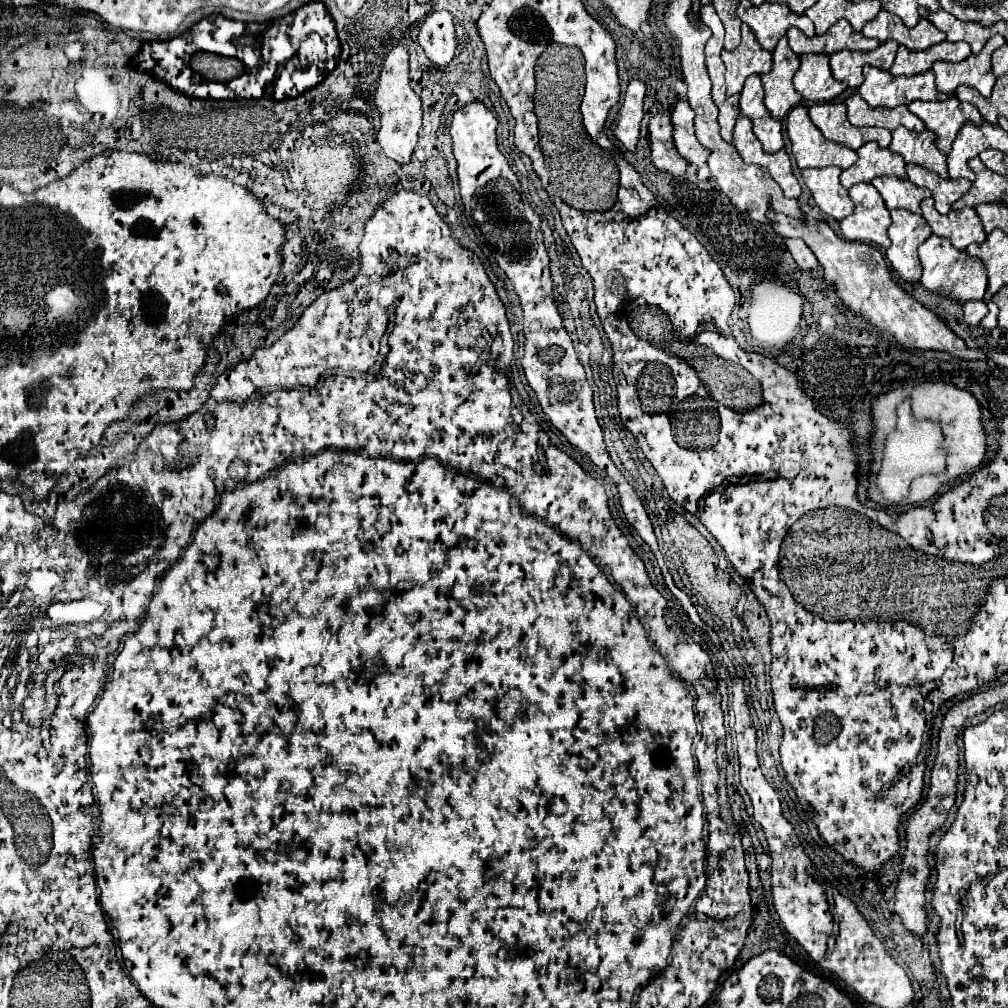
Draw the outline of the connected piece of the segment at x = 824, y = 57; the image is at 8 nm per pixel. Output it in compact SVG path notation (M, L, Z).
M804 54L794 74L794 88L808 102L830 102L846 90L846 84L832 78L828 54Z

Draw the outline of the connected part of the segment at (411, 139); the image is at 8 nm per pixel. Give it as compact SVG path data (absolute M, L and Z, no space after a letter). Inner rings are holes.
M398 45L386 58L380 74L380 82L376 88L374 104L382 118L382 128L378 132L378 142L388 158L392 158L398 164L408 164L410 156L414 152L418 130L422 126L422 108L420 108L420 96L412 90L409 84L409 51L407 45Z

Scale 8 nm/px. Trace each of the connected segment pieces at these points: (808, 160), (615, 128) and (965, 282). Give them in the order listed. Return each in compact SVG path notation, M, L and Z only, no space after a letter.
M796 106L786 118L786 132L792 142L792 154L798 168L848 168L856 162L856 152L826 140L812 124L806 106Z
M632 80L626 88L624 94L624 102L622 108L618 112L616 122L612 124L612 132L614 136L630 150L636 150L636 142L638 142L638 132L640 132L640 122L642 122L642 104L644 104L644 94L646 94L646 86L640 80Z
M932 236L920 246L920 264L922 264L922 278L920 284L942 296L942 298L952 298L960 304L968 300L982 300L986 292L988 280L986 280L986 268L980 264L980 260L966 256L966 252L956 250L946 238Z

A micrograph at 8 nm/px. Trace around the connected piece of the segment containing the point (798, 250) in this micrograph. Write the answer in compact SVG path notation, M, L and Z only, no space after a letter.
M788 238L786 240L786 248L788 248L788 252L792 254L792 258L796 260L796 264L800 266L800 268L804 268L804 270L818 270L820 266L818 266L818 260L816 260L816 256L812 254L812 250L802 242L802 240L794 240L794 238Z

